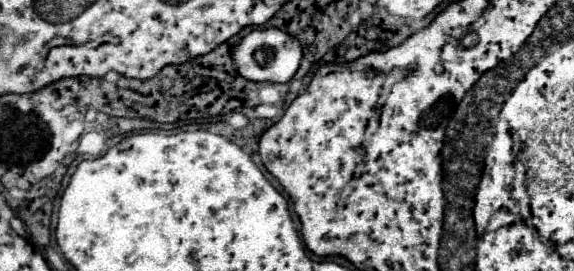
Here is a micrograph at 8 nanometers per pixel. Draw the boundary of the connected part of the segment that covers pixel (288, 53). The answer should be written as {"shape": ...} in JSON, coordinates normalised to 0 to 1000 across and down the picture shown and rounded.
{"shape":[[[443,107],[432,129],[425,129],[415,151],[415,166],[404,181],[404,218],[408,218],[415,277],[432,299],[498,306],[509,292],[509,277],[516,269],[523,240],[526,173],[519,144],[512,144],[491,107]]]}

